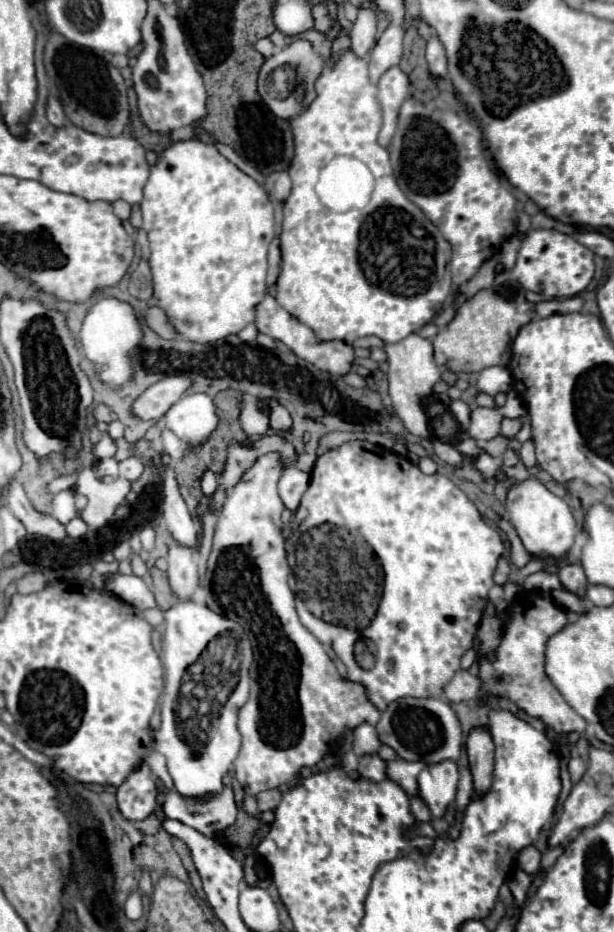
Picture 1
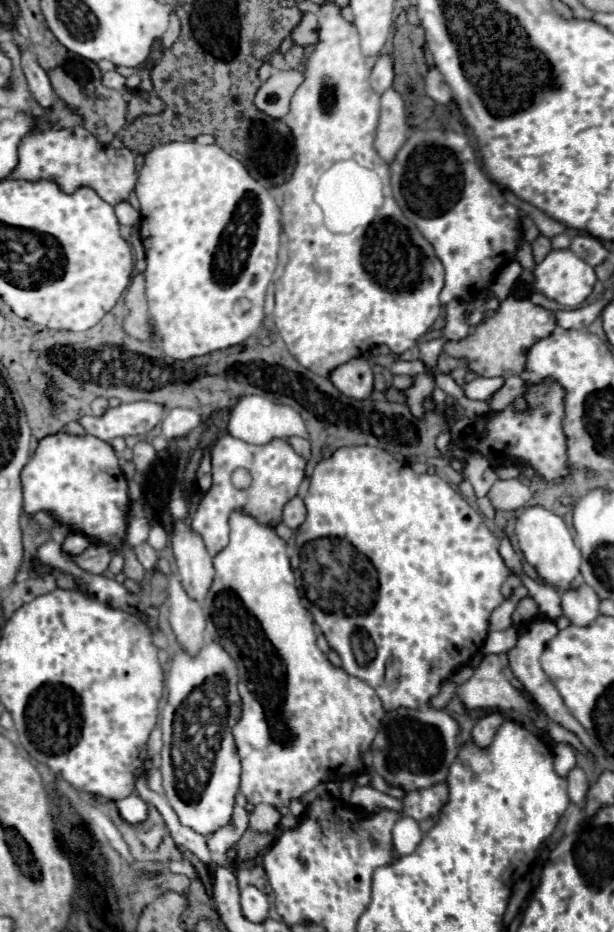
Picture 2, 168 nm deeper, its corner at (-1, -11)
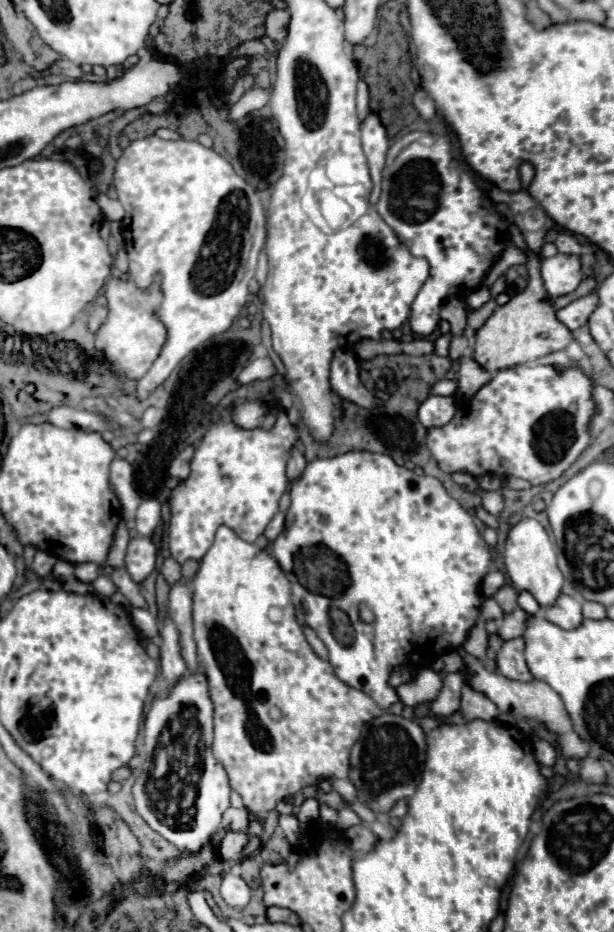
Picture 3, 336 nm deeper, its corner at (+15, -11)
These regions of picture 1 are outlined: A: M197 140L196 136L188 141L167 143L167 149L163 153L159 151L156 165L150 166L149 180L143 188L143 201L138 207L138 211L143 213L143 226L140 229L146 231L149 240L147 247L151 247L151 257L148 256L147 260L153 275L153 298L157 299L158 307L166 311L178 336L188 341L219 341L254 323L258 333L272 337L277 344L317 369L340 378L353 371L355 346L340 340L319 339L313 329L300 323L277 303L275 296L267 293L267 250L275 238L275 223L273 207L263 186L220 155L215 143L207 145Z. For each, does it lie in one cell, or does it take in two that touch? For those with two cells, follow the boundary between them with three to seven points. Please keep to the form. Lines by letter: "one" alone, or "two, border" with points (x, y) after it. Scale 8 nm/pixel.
A: two, border (266, 292), (255, 306), (254, 322)

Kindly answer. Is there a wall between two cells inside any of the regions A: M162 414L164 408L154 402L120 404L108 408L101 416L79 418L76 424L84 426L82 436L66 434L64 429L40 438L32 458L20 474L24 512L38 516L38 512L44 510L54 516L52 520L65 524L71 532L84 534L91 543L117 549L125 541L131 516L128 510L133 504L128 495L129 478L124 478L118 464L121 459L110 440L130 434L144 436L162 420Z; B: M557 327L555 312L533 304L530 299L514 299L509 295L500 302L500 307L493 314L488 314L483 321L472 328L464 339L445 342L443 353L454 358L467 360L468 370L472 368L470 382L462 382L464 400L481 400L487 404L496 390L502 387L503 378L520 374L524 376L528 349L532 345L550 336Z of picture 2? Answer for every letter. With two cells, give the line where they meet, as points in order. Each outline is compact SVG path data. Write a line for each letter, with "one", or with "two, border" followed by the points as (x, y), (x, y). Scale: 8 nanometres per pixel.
A: two, border (82, 432), (95, 435), (109, 442)
B: two, border (474, 376), (477, 374), (488, 377), (499, 376), (502, 379)

